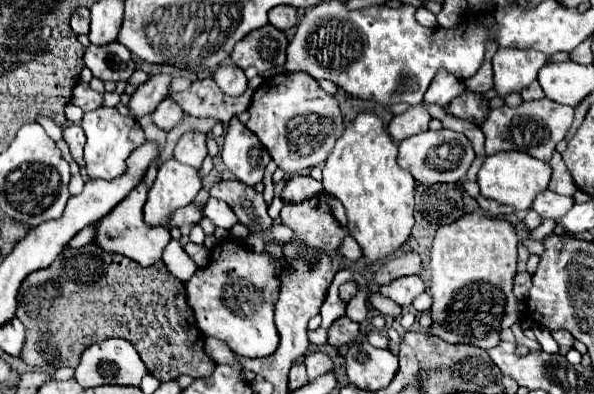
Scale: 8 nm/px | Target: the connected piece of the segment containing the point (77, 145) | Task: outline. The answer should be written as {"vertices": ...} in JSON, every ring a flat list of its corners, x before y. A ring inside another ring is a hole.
{"vertices":[[70,124,70,126,64,128,64,140,66,140,68,146,70,146,72,158,82,166,82,164,84,164,84,160,82,160,82,148,84,148,84,142,86,142,84,130,82,130,78,124]]}

